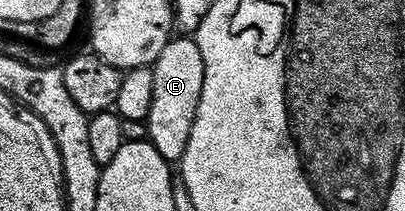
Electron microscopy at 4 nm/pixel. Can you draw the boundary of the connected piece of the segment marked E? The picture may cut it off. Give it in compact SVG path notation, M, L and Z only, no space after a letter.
M172 37L161 49L161 57L151 67L153 73L153 105L145 120L146 138L168 163L175 165L183 158L185 145L189 145L189 133L201 101L201 85L205 77L205 61L201 61L201 49L191 37Z

